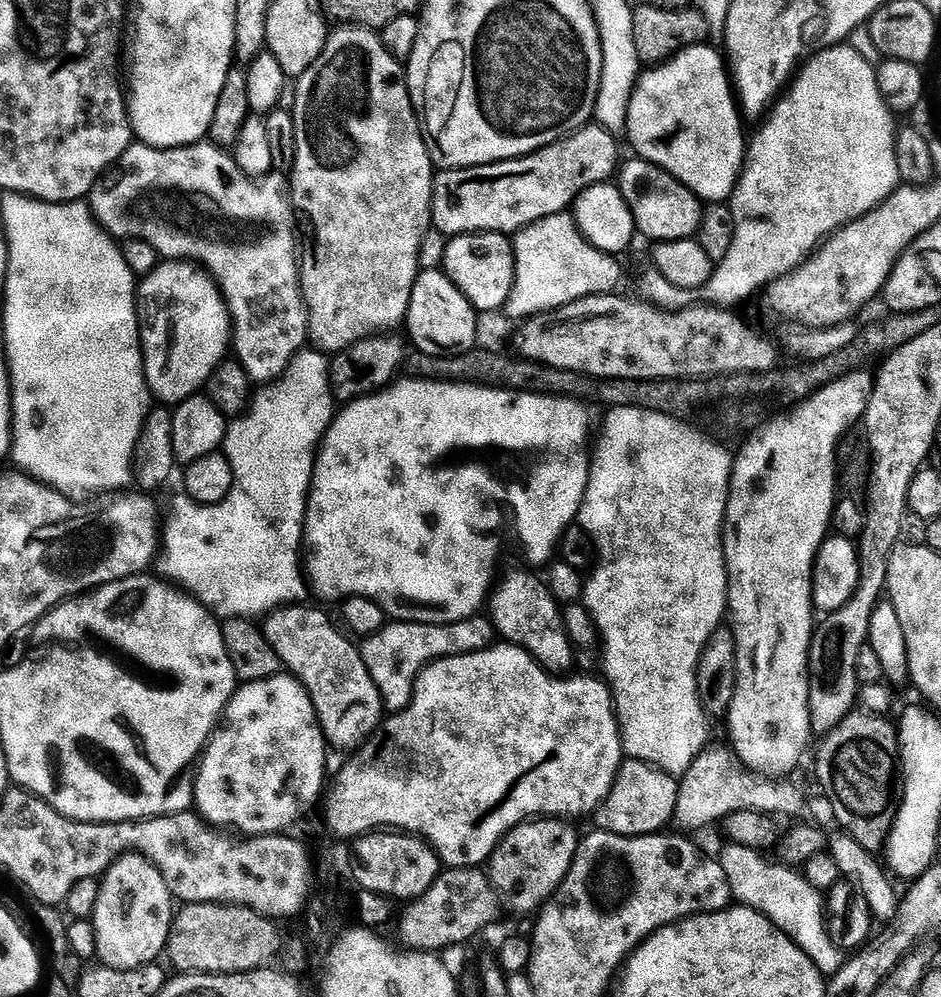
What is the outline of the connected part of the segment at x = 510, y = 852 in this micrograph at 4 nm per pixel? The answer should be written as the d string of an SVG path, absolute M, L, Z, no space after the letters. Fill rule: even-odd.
M533 818L525 820L516 828L511 828L502 839L500 845L492 852L486 864L486 873L492 887L516 912L532 912L544 907L552 899L555 892L560 891L560 885L568 877L576 852L580 849L581 833L576 833L575 823L564 818Z

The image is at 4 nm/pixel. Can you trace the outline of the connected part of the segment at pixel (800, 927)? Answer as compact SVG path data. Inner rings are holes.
M735 846L726 848L722 863L732 887L733 897L743 907L761 912L815 962L825 977L833 977L845 964L846 956L831 938L826 900L822 892L812 886L797 869L784 867L777 862L767 864L759 851Z

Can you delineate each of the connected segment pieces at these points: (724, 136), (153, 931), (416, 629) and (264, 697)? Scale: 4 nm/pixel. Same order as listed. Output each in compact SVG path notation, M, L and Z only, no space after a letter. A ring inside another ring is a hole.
M707 43L696 44L680 52L663 64L649 67L636 81L636 89L630 102L626 137L632 143L637 157L649 160L659 168L671 172L685 186L699 196L701 201L720 204L731 201L732 192L740 180L746 159L746 136L740 105L732 87L725 57L719 51L708 48Z
M129 854L115 860L99 881L100 893L96 896L96 905L92 908L90 919L96 931L96 954L99 963L114 970L134 970L147 964L155 964L165 955L168 936L172 932L174 919L174 897L166 878L145 859L144 856Z
M477 614L459 620L453 624L410 624L407 622L389 622L378 634L367 637L359 645L366 670L374 678L378 690L384 699L384 707L389 713L401 712L412 703L412 693L416 680L423 668L434 660L446 656L474 654L497 643L498 633L487 615Z
M277 674L265 680L249 680L241 683L232 696L232 701L224 707L223 717L216 731L212 733L212 739L208 741L202 753L202 759L199 761L198 769L200 768L200 773L197 774L196 780L194 779L195 811L203 816L209 824L223 826L228 830L235 830L245 837L275 836L287 833L289 831L288 827L302 819L304 812L310 811L315 804L317 807L318 801L326 788L324 775L328 772L328 752L330 753L330 745L324 739L324 731L320 729L320 719L316 713L314 702L303 684L295 676L291 674Z

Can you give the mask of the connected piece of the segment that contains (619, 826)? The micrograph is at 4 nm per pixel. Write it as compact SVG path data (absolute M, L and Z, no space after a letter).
M625 759L614 778L610 794L601 802L594 813L595 827L601 832L619 836L654 836L665 831L667 824L676 819L678 792L677 777L664 772L654 764L644 760Z

